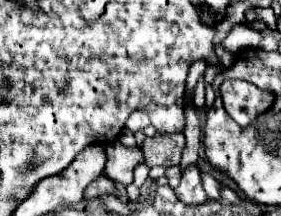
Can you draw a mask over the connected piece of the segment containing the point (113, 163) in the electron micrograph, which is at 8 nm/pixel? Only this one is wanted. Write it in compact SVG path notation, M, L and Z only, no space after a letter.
M113 141L105 147L105 151L107 151L107 165L103 173L115 183L121 183L121 185L133 183L135 167L145 161L141 147L131 149L119 141Z

